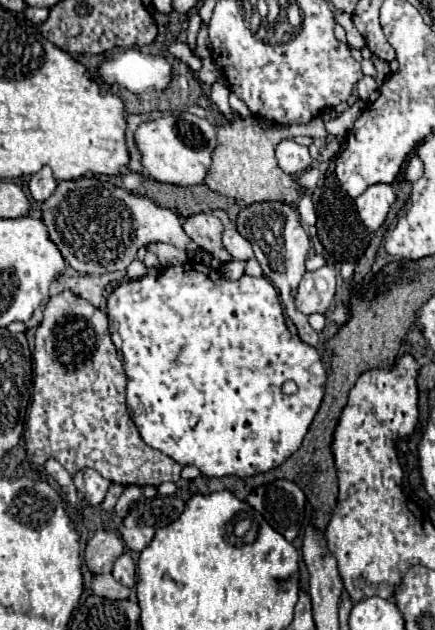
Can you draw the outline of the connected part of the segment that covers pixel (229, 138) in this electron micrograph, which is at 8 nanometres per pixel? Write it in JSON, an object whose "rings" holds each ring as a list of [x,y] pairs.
{"rings":[[[236,112],[236,122],[224,122],[218,128],[218,142],[220,146],[214,150],[212,166],[206,176],[206,186],[222,196],[232,196],[236,204],[248,208],[256,202],[284,202],[296,204],[298,202],[298,184],[294,176],[288,176],[280,170],[276,156],[274,156],[274,138],[286,138],[286,132],[300,132],[290,126],[274,126],[262,130],[256,126],[254,118],[242,118]]]}

